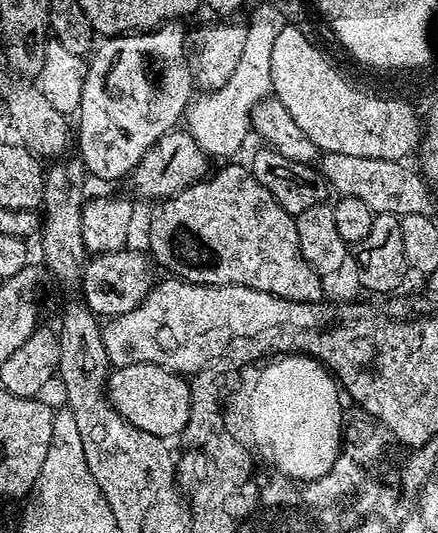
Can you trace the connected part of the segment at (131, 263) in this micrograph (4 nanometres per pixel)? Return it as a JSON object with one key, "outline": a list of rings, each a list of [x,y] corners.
{"outline":[[[132,248],[98,254],[86,261],[85,268],[81,272],[80,297],[92,314],[105,320],[117,318],[123,312],[131,312],[131,308],[135,308],[149,295],[149,291],[155,285],[153,270],[155,271],[155,263],[152,257],[145,252],[140,254]]]}

